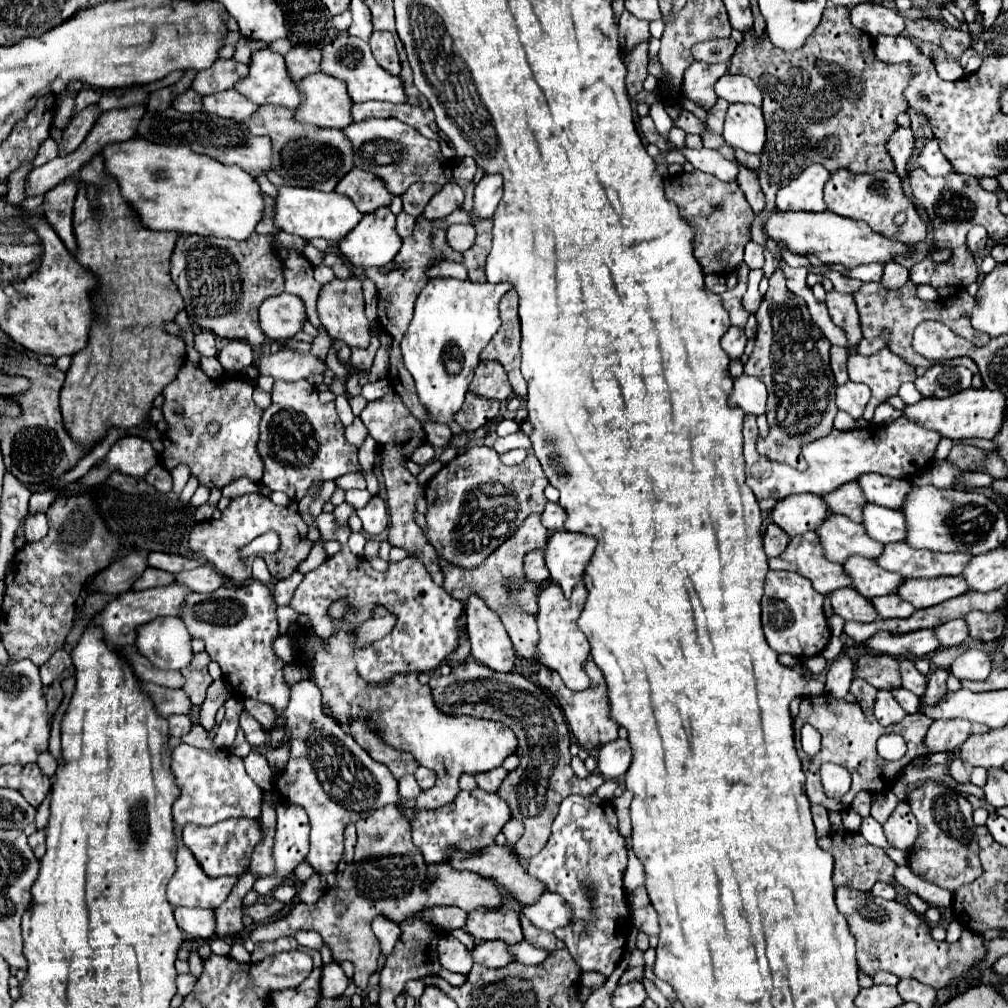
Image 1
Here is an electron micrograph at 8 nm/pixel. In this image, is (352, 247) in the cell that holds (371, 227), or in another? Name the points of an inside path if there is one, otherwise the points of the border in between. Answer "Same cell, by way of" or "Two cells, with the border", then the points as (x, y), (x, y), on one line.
Same cell, by way of (361, 233)

